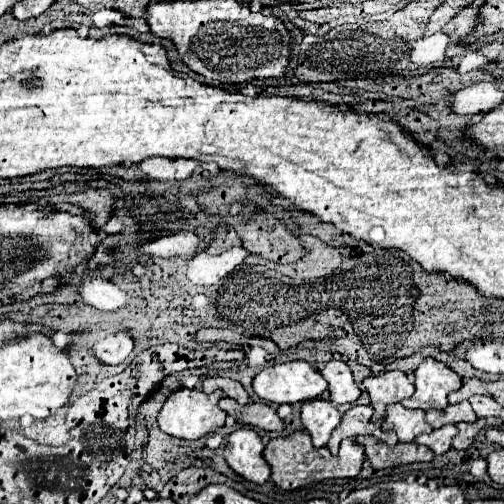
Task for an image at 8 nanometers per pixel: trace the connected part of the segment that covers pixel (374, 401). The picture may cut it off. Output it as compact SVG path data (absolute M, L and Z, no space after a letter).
M385 371L385 373L379 373L379 375L365 377L363 385L369 391L371 405L375 409L375 413L371 417L373 421L377 421L385 415L387 405L403 401L403 399L411 397L413 391L415 391L409 377L401 371Z

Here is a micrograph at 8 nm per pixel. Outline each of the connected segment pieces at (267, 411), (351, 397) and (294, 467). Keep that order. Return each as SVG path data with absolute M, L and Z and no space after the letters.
M221 399L219 407L237 419L237 423L253 427L253 429L263 429L263 431L283 431L285 423L283 419L279 419L277 411L267 405L267 403L247 403L241 405L233 399Z
M329 361L325 365L325 369L321 371L321 375L327 379L329 383L329 393L331 393L331 403L335 405L343 405L343 403L355 403L361 395L359 387L353 381L351 369L345 361Z
M305 431L299 433L291 433L287 437L277 437L271 439L263 451L265 461L271 465L271 477L273 481L285 489L285 491L293 491L299 489L303 485L321 481L321 479L337 479L337 477L355 477L361 471L361 463L363 463L363 447L359 443L355 443L353 439L345 439L341 443L339 455L333 457L329 453L327 447L317 449L311 443L311 437Z

